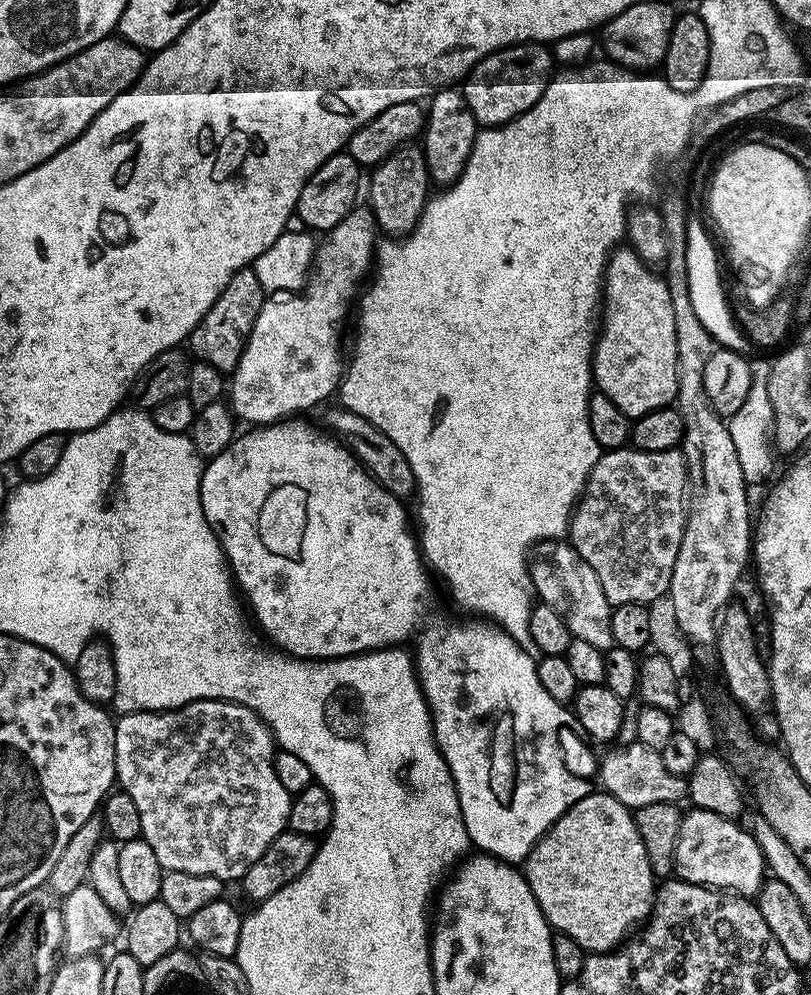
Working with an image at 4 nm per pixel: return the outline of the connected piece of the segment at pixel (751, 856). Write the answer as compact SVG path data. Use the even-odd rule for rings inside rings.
M693 807L683 813L678 842L676 843L675 875L691 884L703 884L705 888L734 890L745 898L759 897L760 887L766 879L764 852L745 827L735 819L720 817Z

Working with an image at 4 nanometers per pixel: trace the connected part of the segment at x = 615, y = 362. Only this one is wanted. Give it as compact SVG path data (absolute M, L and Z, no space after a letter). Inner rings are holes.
M620 246L609 255L602 281L602 323L596 346L592 350L592 378L595 387L622 414L630 418L645 416L659 408L669 407L678 394L678 346L674 338L674 310L670 306L668 281L633 252Z

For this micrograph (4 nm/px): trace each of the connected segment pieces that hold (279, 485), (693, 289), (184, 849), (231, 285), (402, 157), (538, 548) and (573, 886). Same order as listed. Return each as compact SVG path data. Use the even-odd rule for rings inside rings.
M289 418L244 431L237 435L230 447L222 450L222 454L211 457L205 463L200 483L200 501L206 522L210 522L214 534L220 540L228 566L232 569L232 579L239 595L246 601L247 611L255 627L265 637L268 635L279 651L287 652L289 656L298 656L301 660L337 660L340 656L357 656L360 652L374 652L378 648L391 648L408 642L404 640L412 636L412 611L420 616L427 614L432 584L428 581L430 572L417 537L413 529L412 532L408 529L408 516L400 505L403 504L401 497L386 491L363 468L355 454L335 436L324 430L319 432L314 425L307 424L304 418Z
M690 218L687 222L686 266L687 278L690 283L690 300L697 317L702 321L702 326L710 331L712 339L719 347L728 348L741 354L749 353L752 347L748 343L746 335L740 331L730 302L728 304L726 300L716 248L708 236L703 222L696 218Z
M191 700L186 706L172 708L169 712L126 712L119 719L115 721L116 779L123 792L134 798L134 803L138 806L138 818L142 818L140 835L150 846L150 850L154 850L154 855L158 857L164 871L210 874L225 882L243 881L250 866L254 866L254 862L258 862L258 858L266 854L274 838L286 831L293 798L293 793L288 792L282 782L278 782L278 774L274 768L278 745L272 737L272 731L265 726L264 719L254 710L241 704L232 704L229 700Z
M249 266L238 270L230 282L226 282L226 290L210 306L210 310L202 318L202 322L190 337L191 355L196 360L204 360L220 372L231 374L242 358L242 350L248 341L250 330L260 313L260 307L266 303L264 287L258 282L255 267Z
M405 146L394 150L382 163L371 169L370 176L372 181L366 184L366 204L376 219L377 229L388 238L409 236L414 226L418 226L430 199L430 181L423 147Z
M558 539L535 545L530 571L539 603L558 610L575 639L590 642L590 646L598 646L598 650L605 653L613 647L608 621L612 616L613 605L609 604L602 590L602 582L598 582L598 574L590 570L590 562L586 562L586 558L582 558L571 543Z
M603 790L589 791L586 798L574 802L574 806L570 806L570 810L566 810L566 814L562 814L562 818L558 818L558 822L554 822L554 826L550 826L547 834L534 846L534 850L528 855L527 860L523 861L522 871L530 890L534 894L534 898L538 902L538 906L542 910L542 914L546 918L549 928L574 938L574 942L578 942L578 946L582 946L585 953L588 954L597 952L609 953L621 947L629 939L630 933L633 931L631 928L635 924L643 925L648 917L651 916L652 906L656 902L658 878L652 873L650 858L646 858L646 846L642 844L642 834L638 834L638 826L636 825L633 809L626 807L622 802L618 802L618 798L614 798L610 793Z

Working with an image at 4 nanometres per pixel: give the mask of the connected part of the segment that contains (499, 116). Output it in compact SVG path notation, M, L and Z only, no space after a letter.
M540 42L513 44L510 48L500 48L485 60L479 60L462 84L464 97L477 125L509 124L511 120L530 110L530 106L534 106L538 98L542 98L548 81L553 79L552 64L554 65L553 53Z

